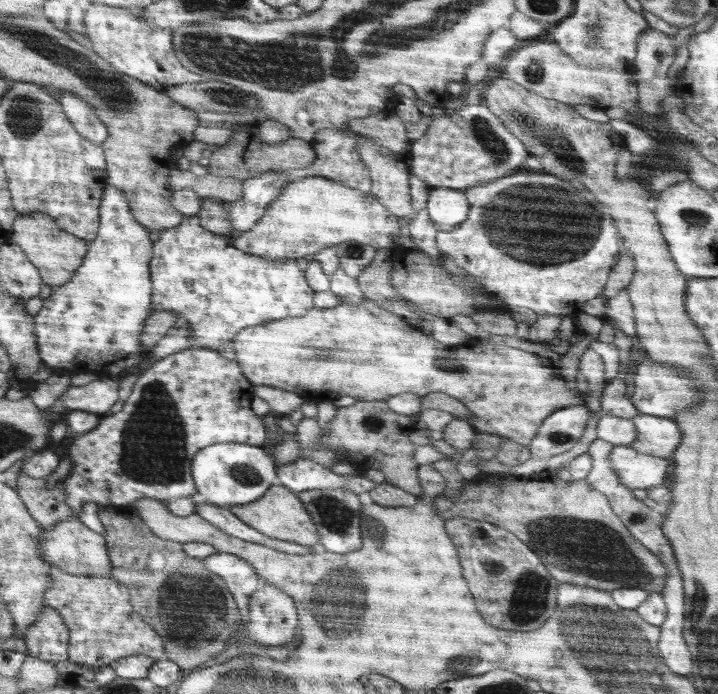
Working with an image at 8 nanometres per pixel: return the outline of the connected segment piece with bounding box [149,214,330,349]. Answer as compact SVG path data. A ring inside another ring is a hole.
M198 214L188 215L180 225L160 232L159 240L153 242L153 257L150 260L152 278L151 312L170 310L175 312L179 324L189 328L194 347L212 349L228 343L243 328L261 325L268 321L302 316L313 307L313 296L318 291L329 290L326 276L318 262L309 259L308 270L302 272L295 260L270 261L267 258L248 254L236 249L232 241L200 227Z

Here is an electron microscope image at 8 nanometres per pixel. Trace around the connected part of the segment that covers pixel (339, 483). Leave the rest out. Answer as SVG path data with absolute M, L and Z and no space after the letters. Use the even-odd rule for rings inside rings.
M298 459L296 462L277 468L279 485L294 493L308 490L328 490L340 488L355 492L357 495L370 492L376 484L364 477L363 472L357 476L340 475L314 459Z

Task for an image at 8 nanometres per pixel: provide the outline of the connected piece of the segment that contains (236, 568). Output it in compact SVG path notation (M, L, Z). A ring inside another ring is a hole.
M218 552L207 556L202 561L208 570L224 579L240 611L242 622L248 622L250 595L263 584L252 565L233 554Z

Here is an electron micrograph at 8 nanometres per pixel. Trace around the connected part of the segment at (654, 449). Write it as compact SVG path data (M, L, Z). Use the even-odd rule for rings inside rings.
M634 416L637 437L631 447L642 454L668 458L683 441L683 432L674 419L657 416Z

